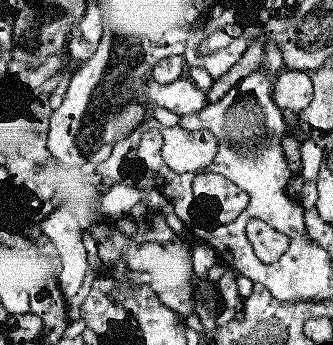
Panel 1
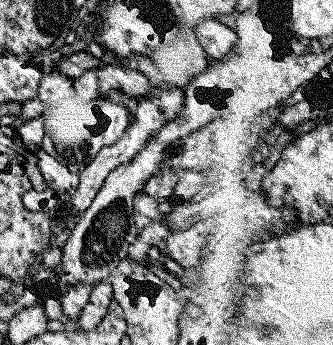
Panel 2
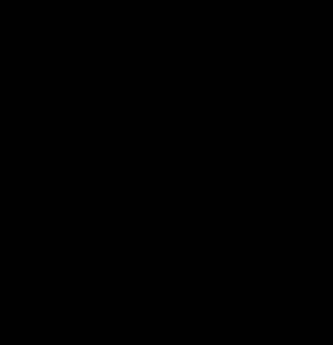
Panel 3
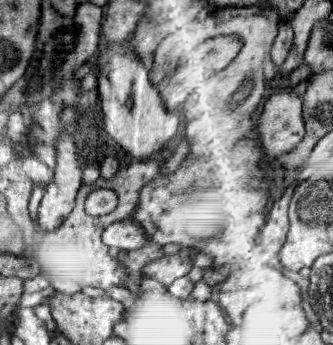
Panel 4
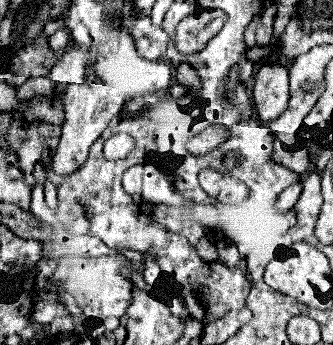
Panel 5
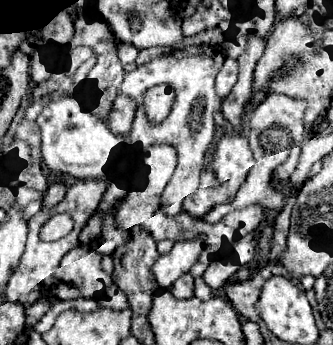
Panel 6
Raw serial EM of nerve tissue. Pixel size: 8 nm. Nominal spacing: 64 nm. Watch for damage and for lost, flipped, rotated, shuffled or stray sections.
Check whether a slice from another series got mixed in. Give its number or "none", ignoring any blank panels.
2

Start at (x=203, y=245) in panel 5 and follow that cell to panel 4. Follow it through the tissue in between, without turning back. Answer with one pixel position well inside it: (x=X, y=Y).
(x=180, y=290)

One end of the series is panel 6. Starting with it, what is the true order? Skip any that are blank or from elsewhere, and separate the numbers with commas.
6, 4, 5, 1

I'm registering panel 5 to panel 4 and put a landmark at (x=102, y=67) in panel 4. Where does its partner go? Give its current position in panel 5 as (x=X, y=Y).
(x=79, y=20)

